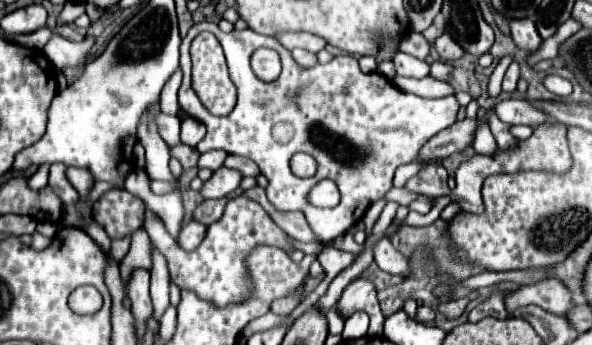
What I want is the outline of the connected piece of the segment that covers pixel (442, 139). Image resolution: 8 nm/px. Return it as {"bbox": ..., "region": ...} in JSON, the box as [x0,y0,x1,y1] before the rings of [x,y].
{"bbox":[419,119,479,161],"region":[[[463,119],[455,121],[449,129],[443,129],[437,133],[431,141],[425,143],[425,147],[419,153],[419,161],[441,161],[453,155],[455,151],[463,151],[475,137],[475,131],[479,127],[479,119]]]}

